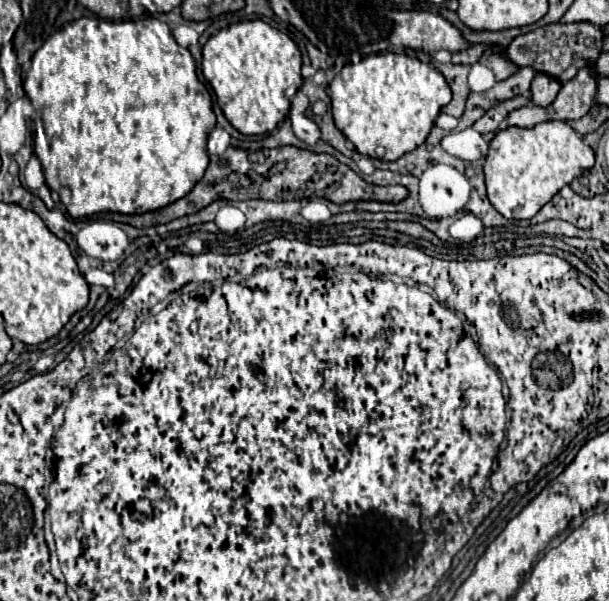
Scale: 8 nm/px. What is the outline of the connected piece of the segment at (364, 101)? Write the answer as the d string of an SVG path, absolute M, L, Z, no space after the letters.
M394 52L372 54L356 64L346 64L328 88L336 128L360 154L388 162L416 150L428 138L440 110L452 100L452 90L436 68Z

